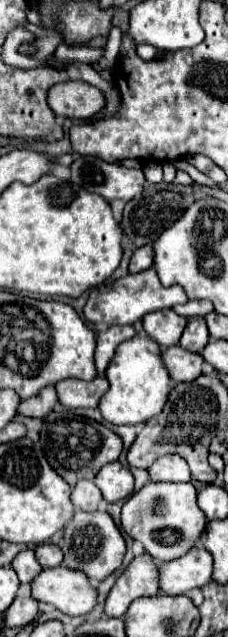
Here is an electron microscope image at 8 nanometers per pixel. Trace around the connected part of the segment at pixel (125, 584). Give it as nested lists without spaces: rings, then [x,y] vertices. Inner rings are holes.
[[[149,554],[133,558],[133,562],[117,578],[115,586],[107,594],[105,604],[103,604],[103,612],[111,618],[121,618],[133,600],[137,600],[141,596],[159,594],[155,570],[157,570],[157,566],[153,564]]]

